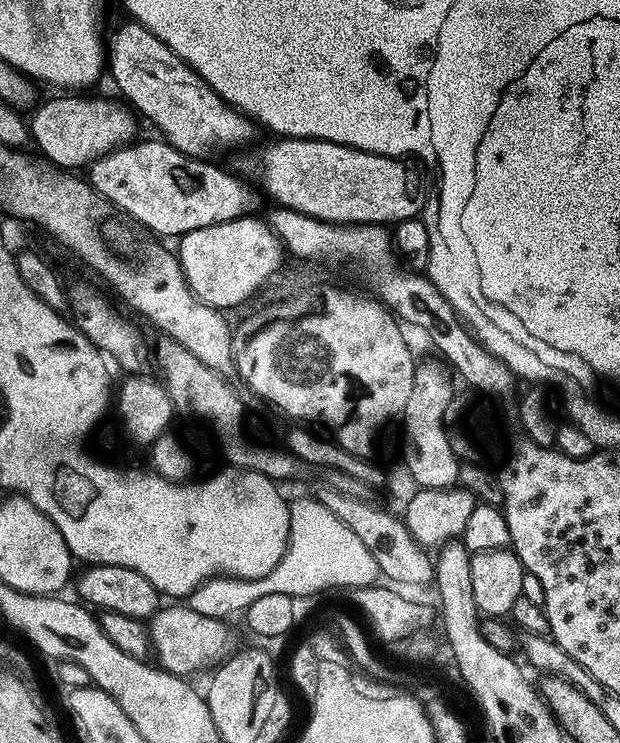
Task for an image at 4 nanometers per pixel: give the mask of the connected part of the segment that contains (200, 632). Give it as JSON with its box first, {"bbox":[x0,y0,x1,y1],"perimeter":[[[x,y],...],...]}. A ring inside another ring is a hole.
{"bbox":[147,602,229,678],"perimeter":[[[176,602],[173,608],[161,607],[147,625],[151,651],[160,668],[183,678],[192,678],[195,672],[207,673],[215,669],[229,655],[228,628],[223,619],[198,614],[193,608]]]}

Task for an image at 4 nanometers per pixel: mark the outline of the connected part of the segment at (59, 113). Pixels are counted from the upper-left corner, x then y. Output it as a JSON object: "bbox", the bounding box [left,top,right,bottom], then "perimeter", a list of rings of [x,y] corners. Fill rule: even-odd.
{"bbox":[28,94,135,170],"perimeter":[[[76,94],[61,96],[64,97],[42,102],[28,120],[31,137],[34,136],[44,158],[55,167],[62,170],[85,167],[116,147],[135,141],[135,115],[123,103],[120,105],[106,98],[78,98]]]}

